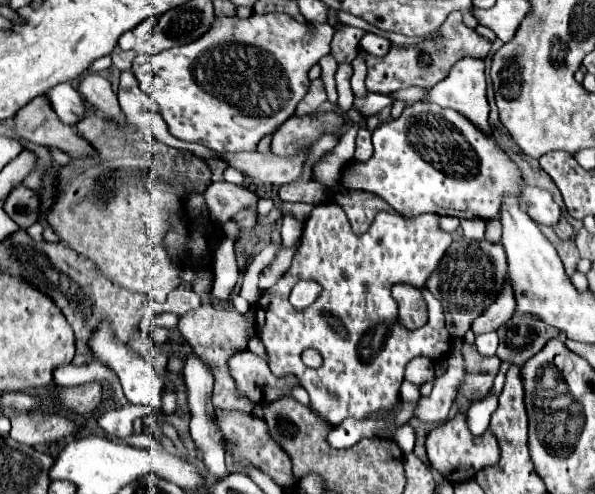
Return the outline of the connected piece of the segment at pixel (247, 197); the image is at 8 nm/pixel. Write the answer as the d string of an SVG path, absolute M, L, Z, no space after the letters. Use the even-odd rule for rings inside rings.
M211 182L204 192L204 198L210 209L210 219L218 225L232 219L241 209L257 207L260 197L256 191L226 183Z

